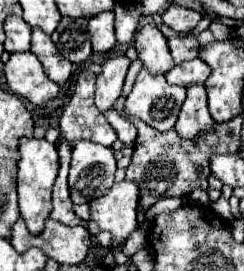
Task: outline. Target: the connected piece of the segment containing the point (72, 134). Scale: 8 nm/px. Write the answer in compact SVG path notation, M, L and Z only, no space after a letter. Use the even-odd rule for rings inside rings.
M82 72L76 80L70 102L60 116L60 136L66 138L72 146L82 138L102 146L112 146L118 140L114 128L94 106L94 84L96 74Z

